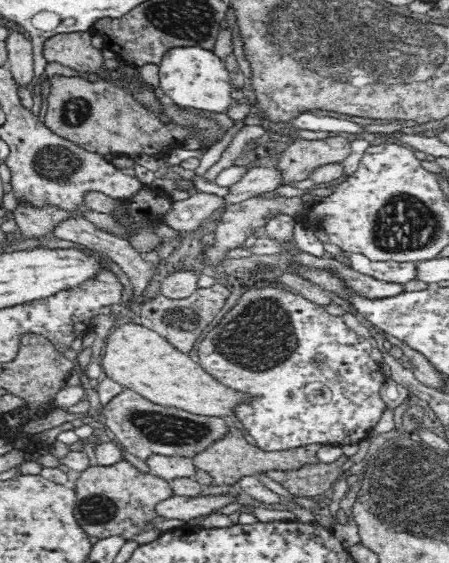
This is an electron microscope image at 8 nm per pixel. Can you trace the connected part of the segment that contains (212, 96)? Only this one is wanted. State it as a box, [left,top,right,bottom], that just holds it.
[159,46,234,112]

